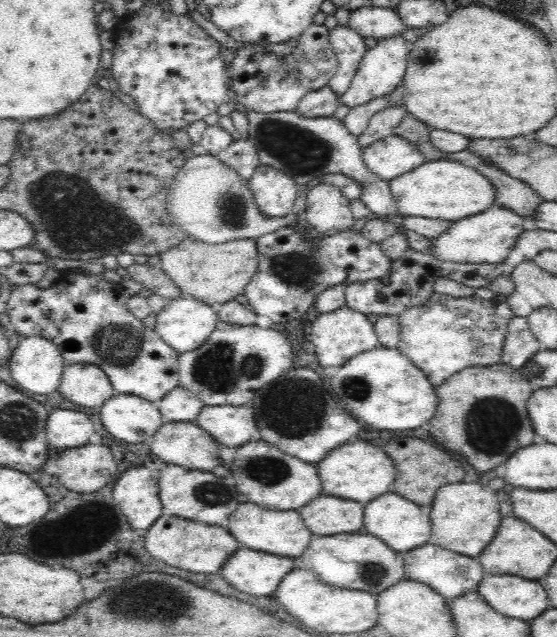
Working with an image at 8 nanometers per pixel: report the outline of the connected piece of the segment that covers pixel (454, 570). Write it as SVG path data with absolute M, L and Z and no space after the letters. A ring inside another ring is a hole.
M429 542L403 553L403 559L405 579L428 585L446 601L467 592L478 591L479 581L485 574L477 558L469 558Z

